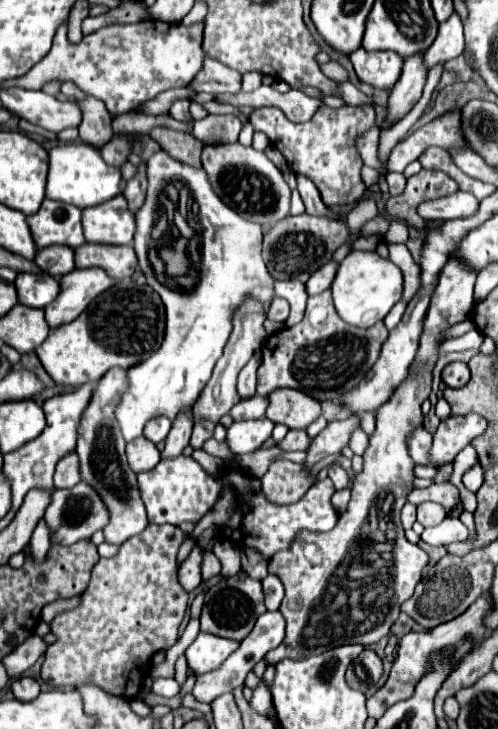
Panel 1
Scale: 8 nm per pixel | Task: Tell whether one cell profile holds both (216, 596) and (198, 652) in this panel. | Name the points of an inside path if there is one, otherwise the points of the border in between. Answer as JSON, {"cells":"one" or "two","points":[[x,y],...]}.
{"cells":"two","points":[[200,631],[208,634],[213,634],[214,636],[229,638],[230,640],[237,640],[238,642],[241,642]]}

